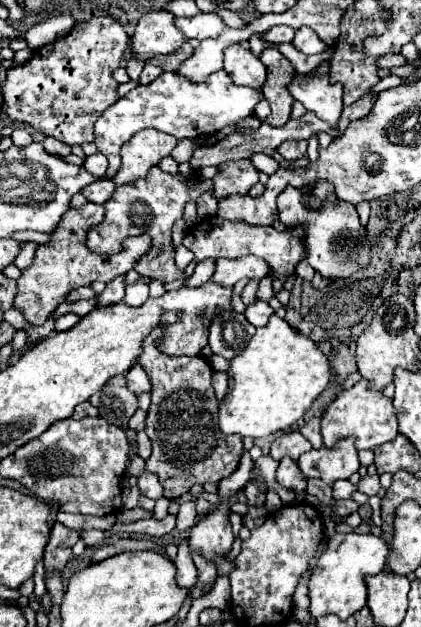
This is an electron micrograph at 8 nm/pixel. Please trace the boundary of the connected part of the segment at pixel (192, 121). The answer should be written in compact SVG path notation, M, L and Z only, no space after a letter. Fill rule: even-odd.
M224 70L212 74L208 80L198 84L184 80L174 72L162 72L154 82L136 86L116 104L112 104L106 112L102 112L102 116L96 120L96 130L94 130L96 146L108 158L110 176L114 176L122 166L122 158L120 158L122 146L138 130L156 128L174 134L178 140L210 136L222 130L224 126L230 126L232 122L254 114L254 106L258 100L260 100L260 92L252 88L236 86ZM218 78L220 78L220 94L218 94Z

